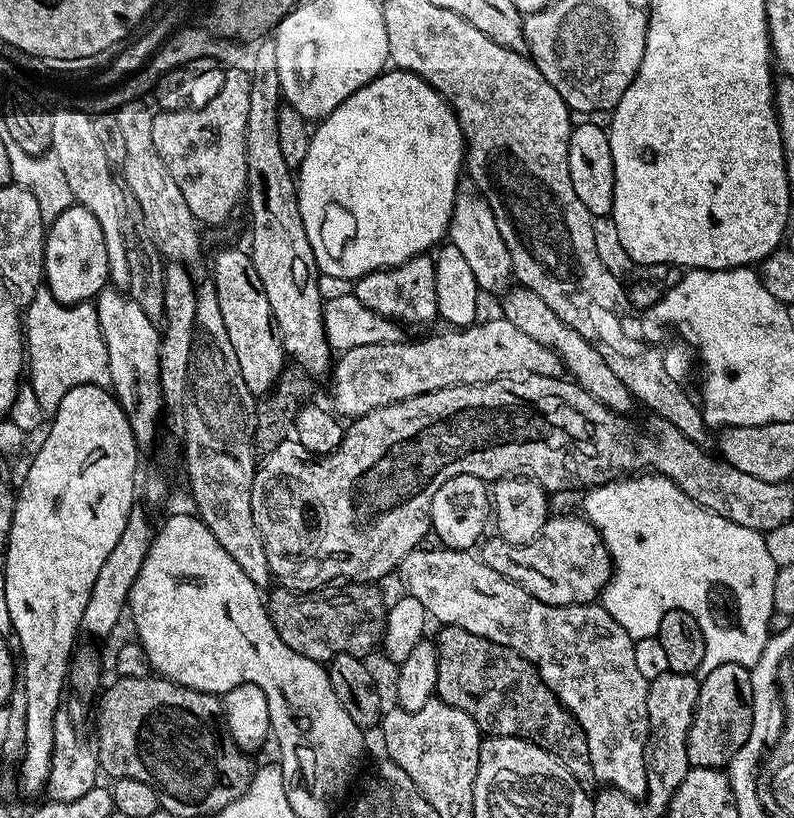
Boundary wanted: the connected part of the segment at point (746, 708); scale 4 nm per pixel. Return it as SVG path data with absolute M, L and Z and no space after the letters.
M723 664L717 668L709 667L707 671L696 692L696 713L688 724L688 763L694 768L723 769L750 737L751 674L741 664Z

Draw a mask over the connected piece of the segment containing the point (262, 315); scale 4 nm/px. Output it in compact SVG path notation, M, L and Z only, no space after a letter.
M224 248L216 256L212 264L211 283L218 294L218 307L222 309L222 322L226 322L226 334L230 334L230 342L234 345L234 354L238 354L238 367L242 369L242 378L253 396L260 398L273 391L280 371L286 366L286 353L280 337L274 327L270 298L266 298L266 290L262 290L262 278L258 278L258 270L254 270L254 262L247 251L240 248Z

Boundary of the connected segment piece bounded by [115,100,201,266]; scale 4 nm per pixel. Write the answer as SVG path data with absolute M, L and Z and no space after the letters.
M132 100L115 109L115 114L126 141L122 180L131 196L138 198L138 206L142 206L148 233L156 241L156 248L160 251L161 257L185 266L193 266L192 264L200 260L201 229L196 217L192 215L190 206L186 206L186 198L182 198L182 190L178 190L178 182L170 178L166 162L162 162L162 158L158 158L158 150L154 150L153 109L148 109L140 100Z

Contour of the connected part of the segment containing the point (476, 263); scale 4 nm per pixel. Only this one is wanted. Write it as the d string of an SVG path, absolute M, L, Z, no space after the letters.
M470 178L461 179L460 185L456 187L452 220L448 223L446 236L451 244L458 246L458 251L465 256L470 270L474 270L474 278L481 293L500 291L503 293L509 287L508 280L513 279L510 250L506 250L502 230L498 230L498 222L494 218L494 210L488 205L483 192Z

